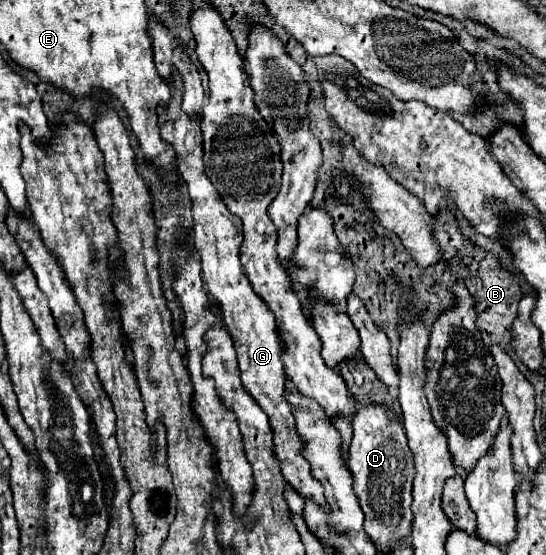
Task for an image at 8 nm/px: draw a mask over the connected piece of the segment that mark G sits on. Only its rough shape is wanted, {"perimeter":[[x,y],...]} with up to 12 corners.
{"perimeter":[[181,81],[161,137],[193,201],[207,293],[289,485],[329,511],[285,397],[283,341],[241,263],[241,221],[205,175]]}

